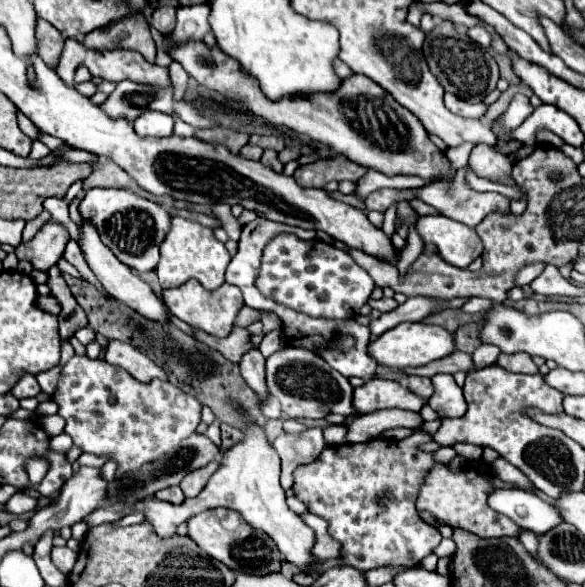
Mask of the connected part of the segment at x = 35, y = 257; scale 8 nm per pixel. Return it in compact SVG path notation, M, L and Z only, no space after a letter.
M50 220L36 232L36 236L30 242L24 244L26 248L16 248L16 256L18 260L28 260L34 268L46 272L62 256L68 240L70 234L66 226Z

